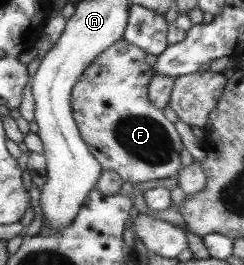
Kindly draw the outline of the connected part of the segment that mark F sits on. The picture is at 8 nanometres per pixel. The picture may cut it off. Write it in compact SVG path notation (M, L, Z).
M120 39L89 63L70 92L71 114L89 153L96 158L102 170L115 171L127 187L146 180L175 177L181 167L179 152L184 148L173 123L149 102L147 84L153 70L145 63L145 55L143 50Z

